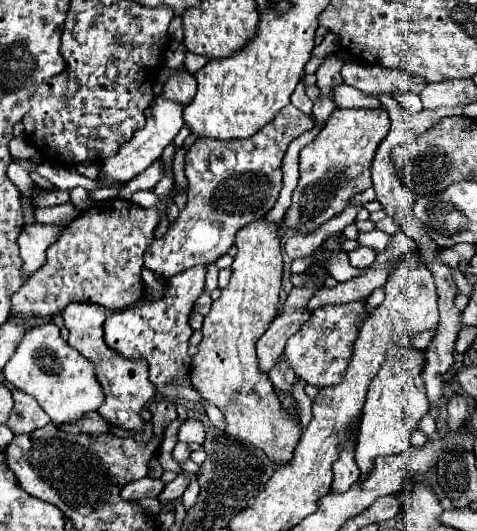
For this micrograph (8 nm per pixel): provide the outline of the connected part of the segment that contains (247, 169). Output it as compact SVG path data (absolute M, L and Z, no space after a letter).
M287 105L277 113L261 133L245 139L245 141L195 141L187 149L185 157L185 177L189 181L187 185L187 205L179 211L179 217L169 223L169 229L163 237L153 239L149 249L145 251L145 267L149 267L157 277L173 277L187 267L193 265L207 265L217 261L221 255L229 251L229 247L235 241L235 235L245 225L263 219L269 209L273 209L279 191L281 191L281 161L289 147L289 143L299 137L301 133L309 131L313 127L313 121L309 115L299 111L293 105Z

